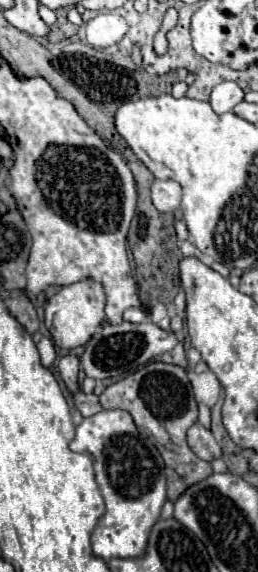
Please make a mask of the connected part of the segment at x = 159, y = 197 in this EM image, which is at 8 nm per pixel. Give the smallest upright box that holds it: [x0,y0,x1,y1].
[151,180,181,212]

